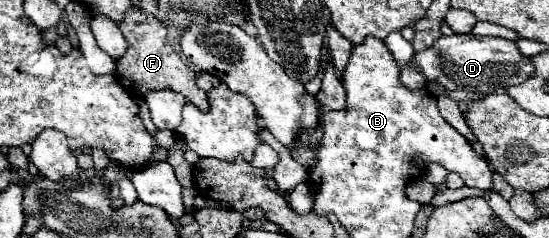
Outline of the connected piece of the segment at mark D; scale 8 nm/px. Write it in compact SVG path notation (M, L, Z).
M473 34L441 36L431 48L413 56L413 66L425 76L427 84L439 84L445 90L465 90L477 94L493 94L513 84L525 82L533 74L529 58L517 52L517 46L505 38L479 38Z

